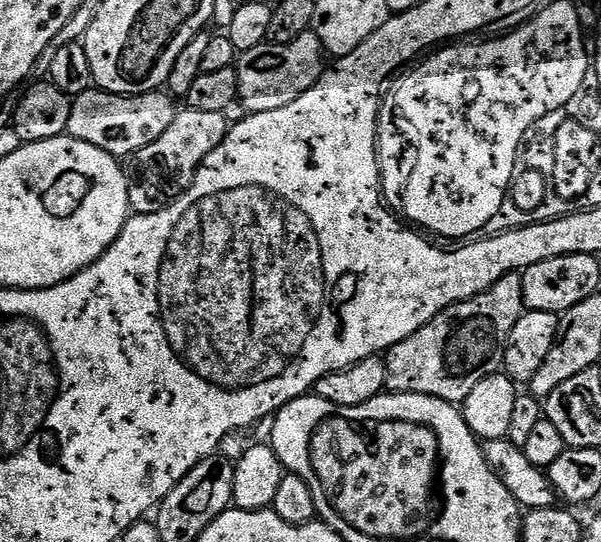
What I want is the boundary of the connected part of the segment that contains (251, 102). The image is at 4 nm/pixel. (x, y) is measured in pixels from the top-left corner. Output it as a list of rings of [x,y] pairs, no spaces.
[[[312,31],[305,32],[290,44],[260,44],[255,50],[240,53],[236,61],[237,99],[251,114],[279,110],[317,85],[327,71],[325,60],[326,50]]]

